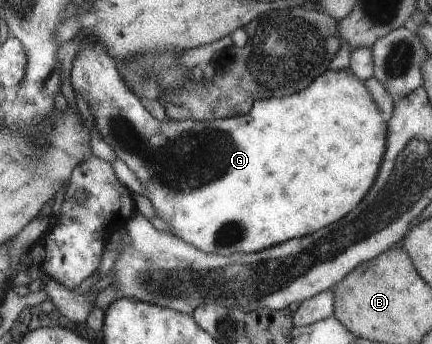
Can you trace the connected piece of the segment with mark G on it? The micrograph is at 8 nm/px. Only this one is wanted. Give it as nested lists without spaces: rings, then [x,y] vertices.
[[[84,40],[79,45],[79,52],[76,52],[68,73],[69,93],[78,92],[78,95],[86,101],[97,133],[111,147],[116,157],[124,161],[142,183],[145,189],[143,195],[149,199],[157,217],[172,228],[174,236],[196,246],[196,249],[204,253],[227,256],[233,253],[257,252],[295,237],[307,236],[346,216],[362,201],[374,183],[385,150],[387,123],[384,115],[377,108],[376,101],[369,94],[367,86],[360,78],[350,73],[349,69],[327,70],[312,80],[306,88],[284,97],[258,99],[245,114],[239,116],[213,120],[171,120],[168,118],[157,120],[151,116],[151,113],[148,113],[139,98],[127,88],[123,78],[119,76],[115,62],[100,42]]]

